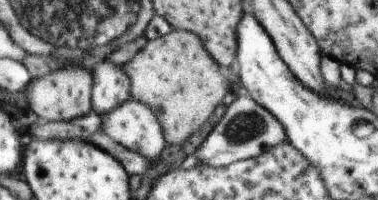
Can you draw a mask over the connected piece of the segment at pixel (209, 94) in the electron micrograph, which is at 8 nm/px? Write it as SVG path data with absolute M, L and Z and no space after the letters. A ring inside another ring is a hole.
M173 29L167 35L150 39L122 68L130 77L133 98L153 108L169 144L186 142L222 104L228 90L234 90L227 79L227 70L213 57L201 36L184 29Z

